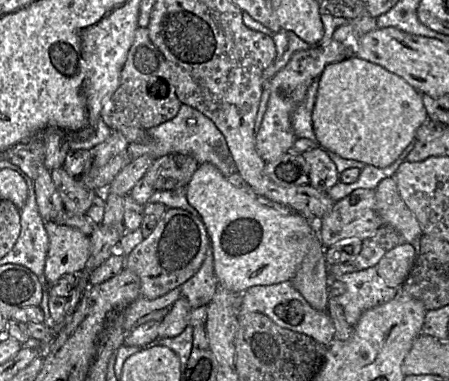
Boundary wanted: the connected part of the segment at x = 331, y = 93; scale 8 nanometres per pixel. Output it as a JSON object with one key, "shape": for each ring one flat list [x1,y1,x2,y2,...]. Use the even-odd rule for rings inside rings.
{"shape":[[357,56,330,63,319,77,312,112,317,144,345,159,388,167,416,140,417,129,429,118,422,95,403,78]]}

